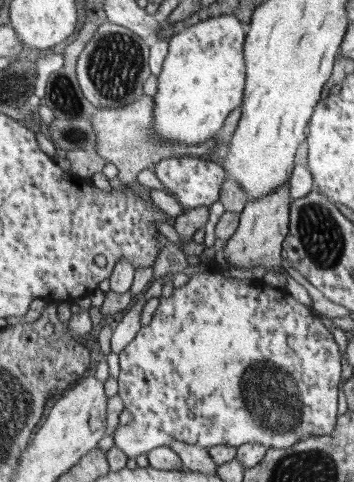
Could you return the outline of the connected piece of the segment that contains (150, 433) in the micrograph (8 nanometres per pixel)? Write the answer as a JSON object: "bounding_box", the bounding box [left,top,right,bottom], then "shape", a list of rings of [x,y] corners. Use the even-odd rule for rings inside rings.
{"bounding_box":[113,422,175,459],"shape":[[[135,422],[118,425],[113,433],[113,438],[115,446],[123,450],[129,459],[148,454],[157,447],[169,446],[169,443],[175,440],[173,436],[165,434],[155,426]]]}

